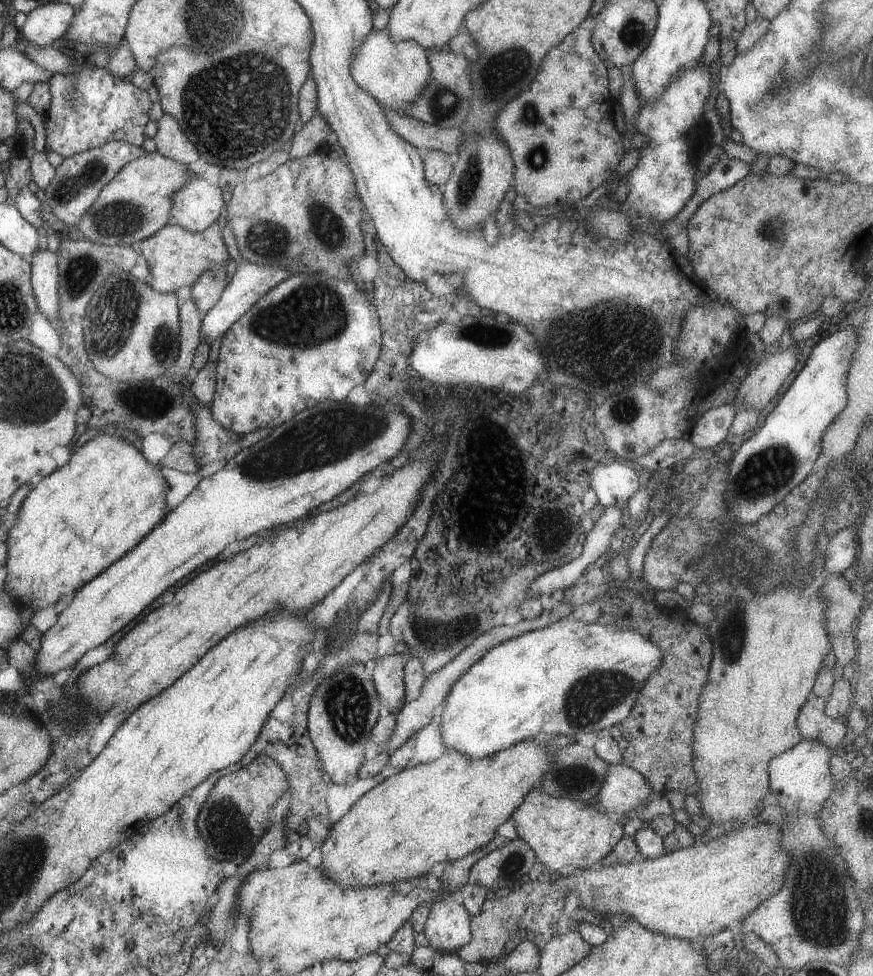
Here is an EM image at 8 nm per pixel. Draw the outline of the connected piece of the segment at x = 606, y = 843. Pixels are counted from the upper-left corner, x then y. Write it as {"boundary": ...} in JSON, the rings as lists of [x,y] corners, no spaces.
{"boundary":[[[538,789],[529,790],[511,817],[519,836],[533,852],[537,863],[545,870],[563,872],[571,865],[589,869],[601,861],[623,837],[623,825],[591,803],[552,797]]]}

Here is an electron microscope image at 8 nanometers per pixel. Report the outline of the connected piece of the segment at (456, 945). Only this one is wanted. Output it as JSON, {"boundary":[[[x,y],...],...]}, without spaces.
{"boundary":[[[457,896],[445,897],[430,906],[423,935],[433,950],[457,951],[470,940],[470,916]]]}

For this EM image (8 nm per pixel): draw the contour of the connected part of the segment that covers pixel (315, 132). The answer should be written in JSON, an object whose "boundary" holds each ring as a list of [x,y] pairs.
{"boundary":[[[319,110],[311,116],[305,124],[300,125],[293,134],[291,143],[287,147],[289,158],[302,158],[325,146],[332,137],[332,131]]]}

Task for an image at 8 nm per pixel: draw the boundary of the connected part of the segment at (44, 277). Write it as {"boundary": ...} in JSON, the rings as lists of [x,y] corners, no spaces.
{"boundary":[[[37,248],[30,257],[32,266],[32,286],[36,307],[55,328],[61,326],[57,312],[57,270],[56,254],[45,249]]]}

